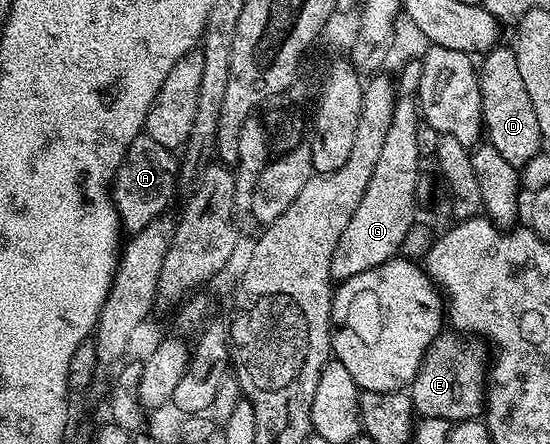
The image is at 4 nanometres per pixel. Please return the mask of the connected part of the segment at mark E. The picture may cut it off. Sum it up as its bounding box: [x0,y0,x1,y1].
[409,334,489,422]

